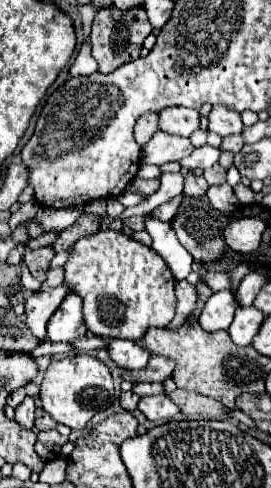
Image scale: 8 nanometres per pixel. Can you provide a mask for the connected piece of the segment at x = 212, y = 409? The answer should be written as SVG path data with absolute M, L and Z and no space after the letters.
M175 389L171 395L171 401L177 403L181 413L185 415L197 415L197 417L207 417L207 419L219 419L221 415L227 415L227 407L221 405L215 399L209 399L201 393L185 391L185 389Z

